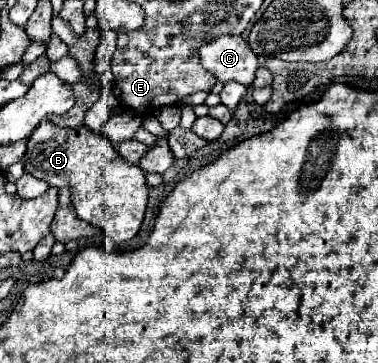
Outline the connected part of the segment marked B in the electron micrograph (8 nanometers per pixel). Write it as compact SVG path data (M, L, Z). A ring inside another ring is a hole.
M51 121L39 123L29 137L23 165L25 171L37 179L53 187L67 187L77 217L97 225L116 243L137 235L147 207L145 173L137 165L127 163L105 135L97 135L87 127L69 129L57 127Z

